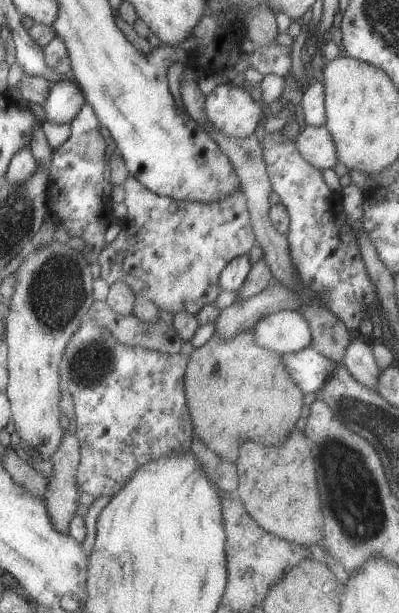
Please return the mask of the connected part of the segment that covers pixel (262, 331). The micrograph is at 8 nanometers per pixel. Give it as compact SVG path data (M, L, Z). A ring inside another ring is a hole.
M297 309L279 310L260 317L253 333L257 345L281 356L310 345L307 322Z

